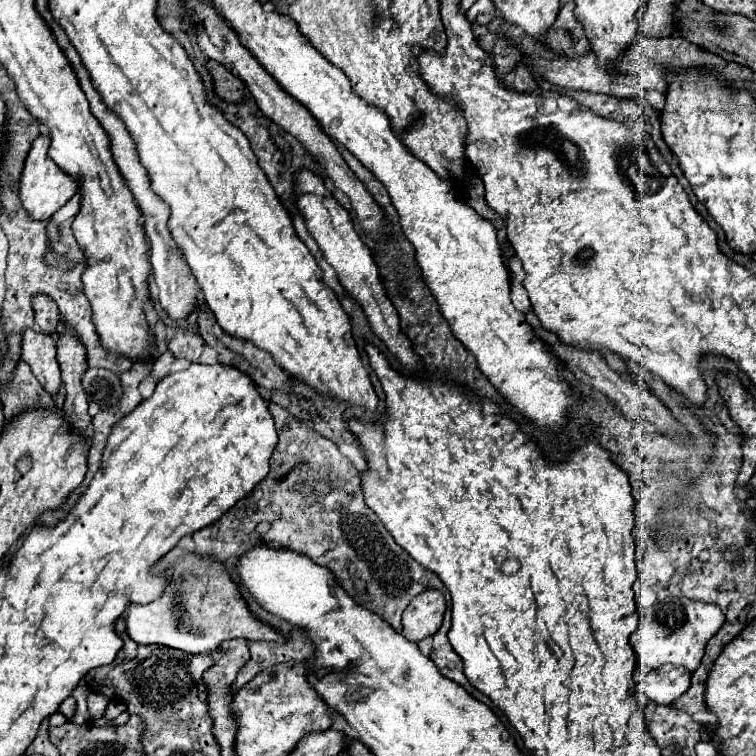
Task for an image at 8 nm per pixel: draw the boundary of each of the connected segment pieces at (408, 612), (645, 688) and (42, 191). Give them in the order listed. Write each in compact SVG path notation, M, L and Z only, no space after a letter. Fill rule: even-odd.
M426 590L416 596L402 614L402 636L408 642L420 642L434 636L444 622L446 602L438 590Z
M664 664L646 674L634 676L636 686L644 692L652 702L670 706L678 696L682 696L690 686L690 672L686 668L676 668L672 664Z
M42 134L42 136L38 136L34 140L34 144L32 144L28 156L26 156L26 162L24 162L24 172L20 176L20 192L18 192L18 198L20 198L22 206L24 206L24 210L32 216L32 220L48 220L78 190L78 184L68 174L64 174L54 164L54 160L48 156L48 146L50 146L48 134Z

